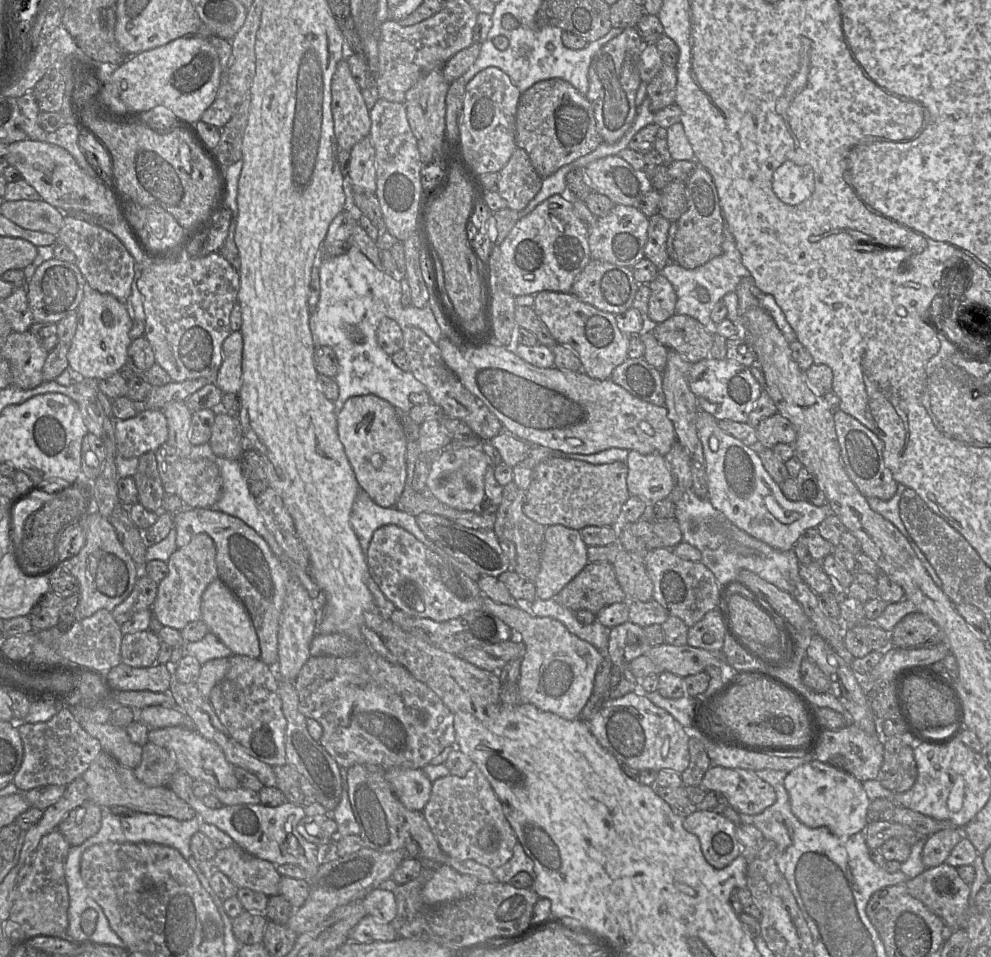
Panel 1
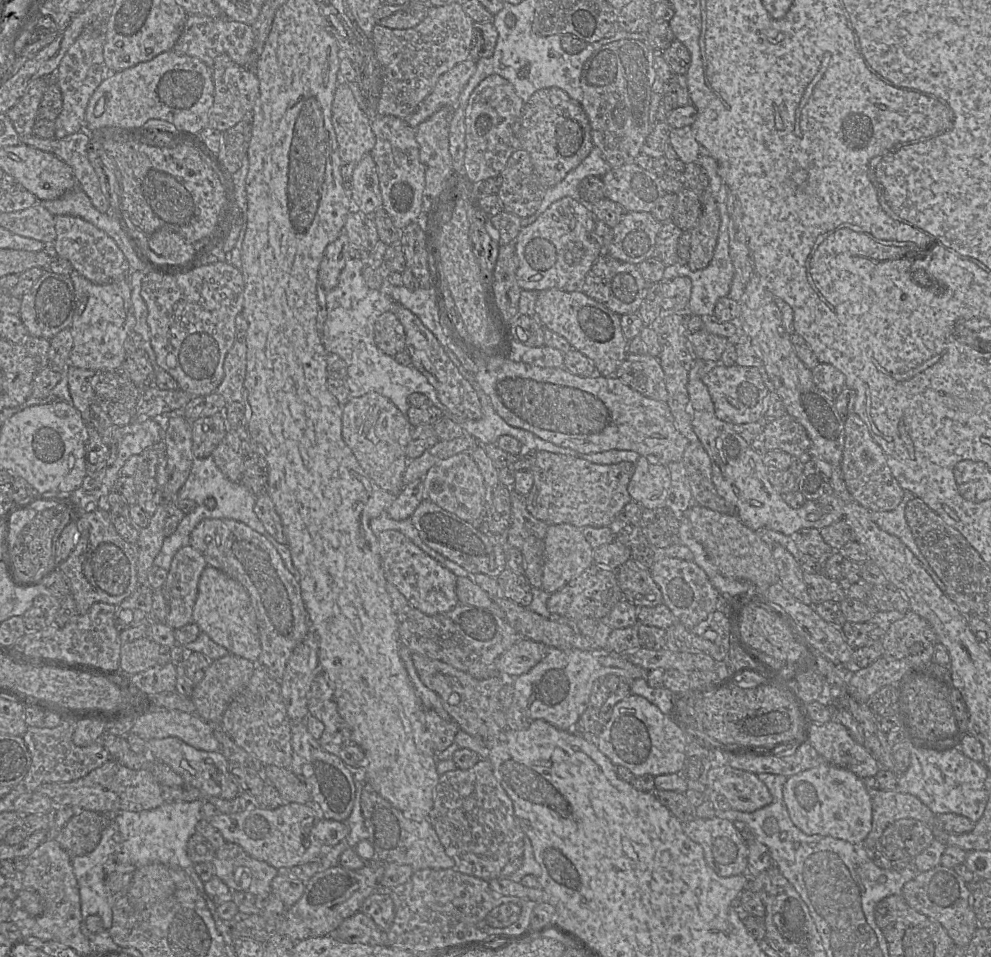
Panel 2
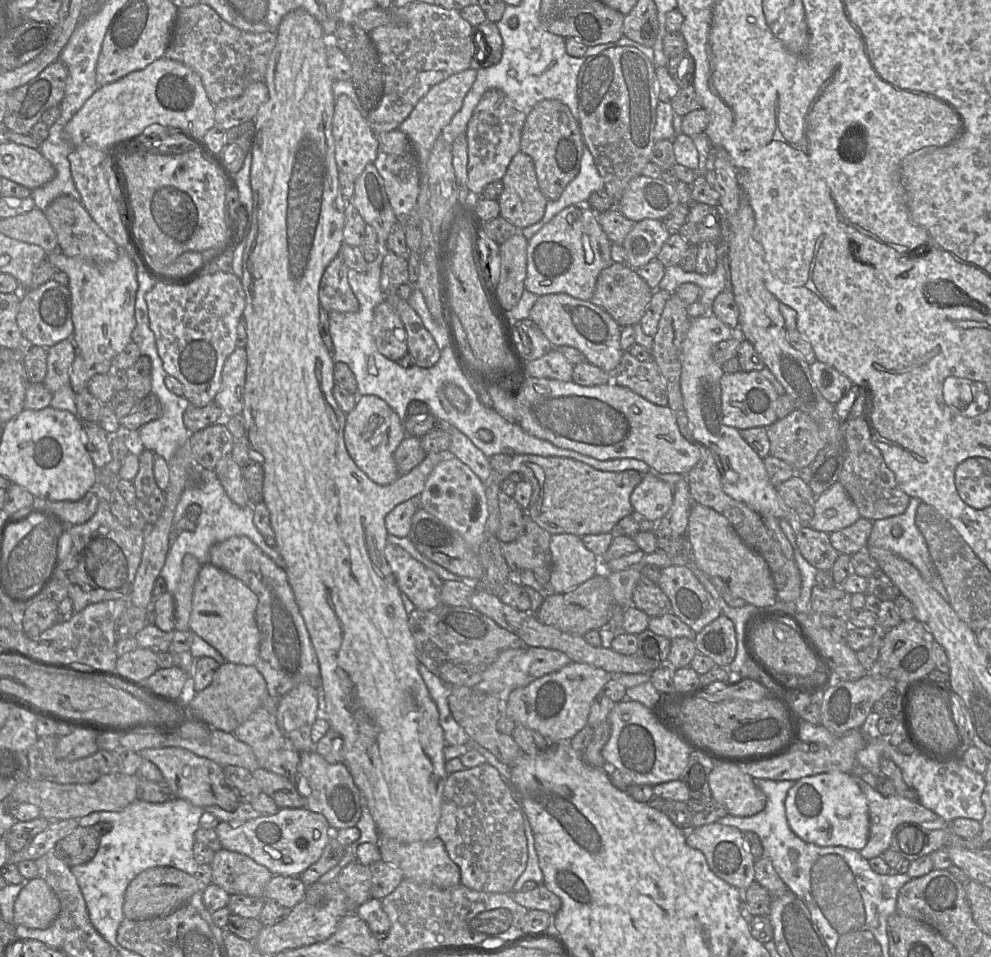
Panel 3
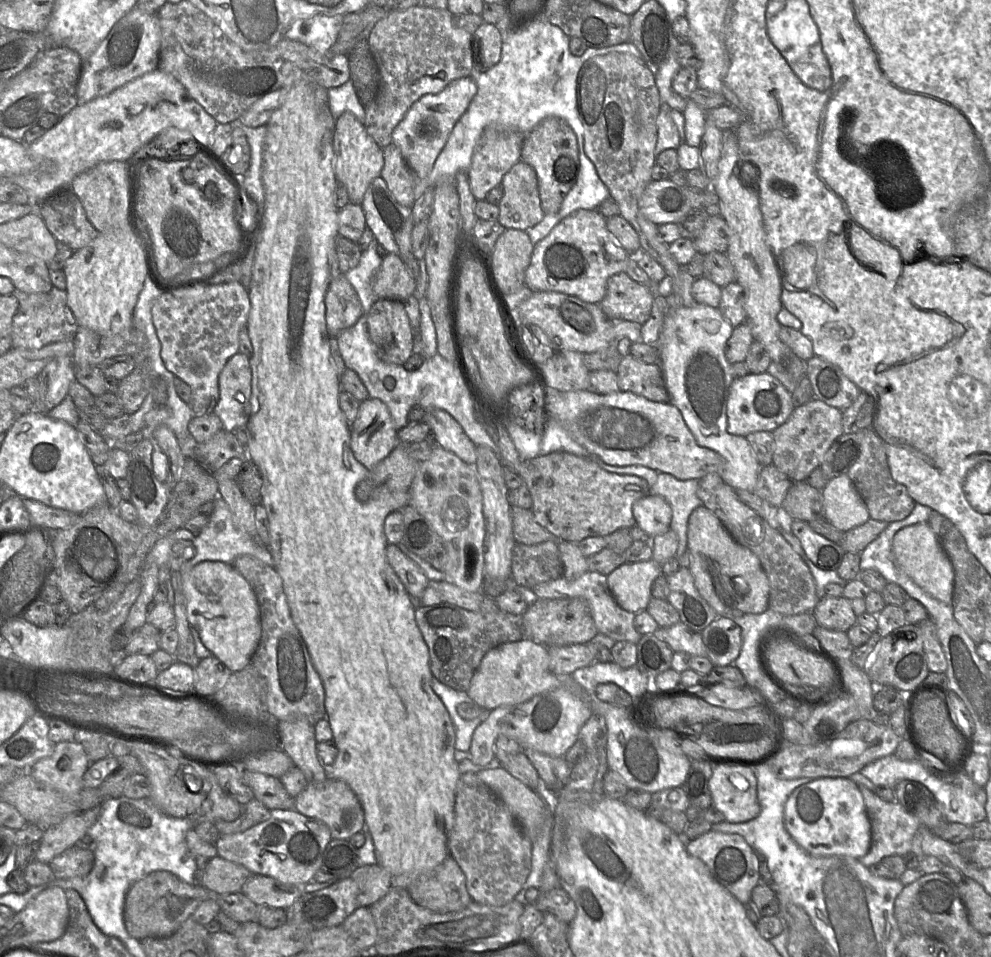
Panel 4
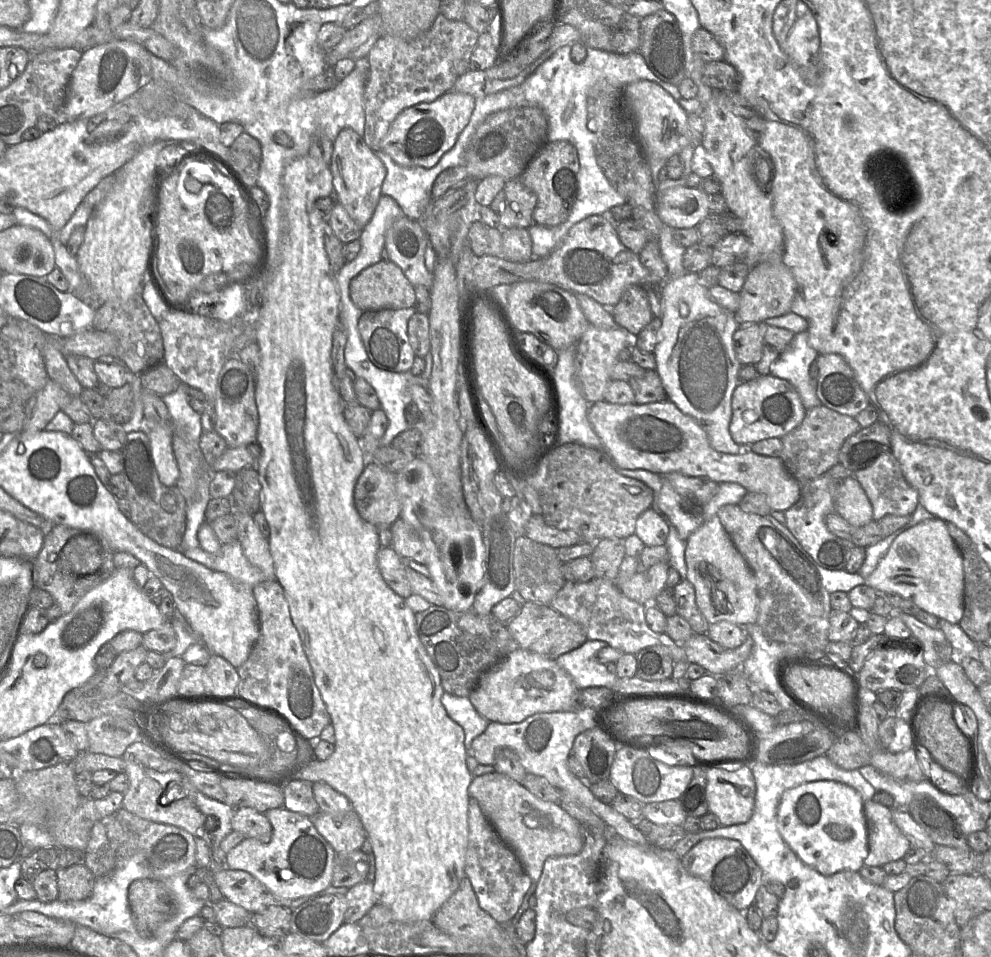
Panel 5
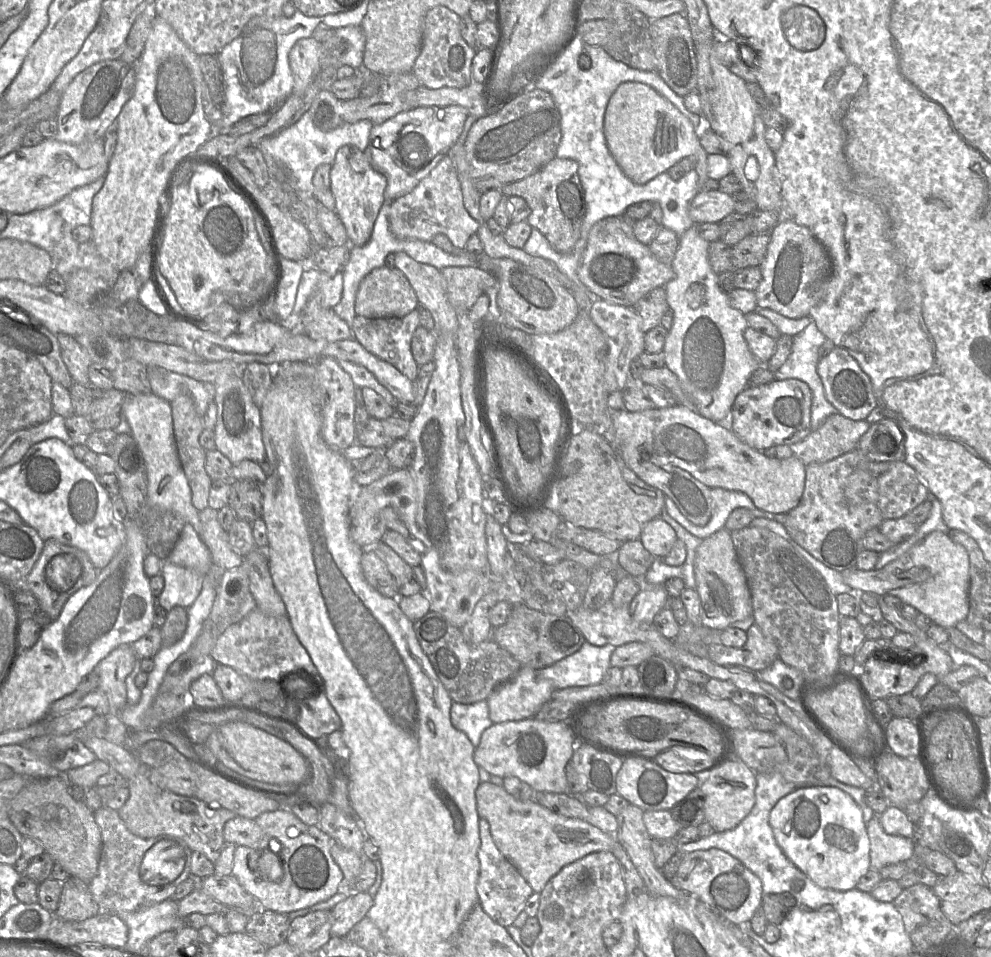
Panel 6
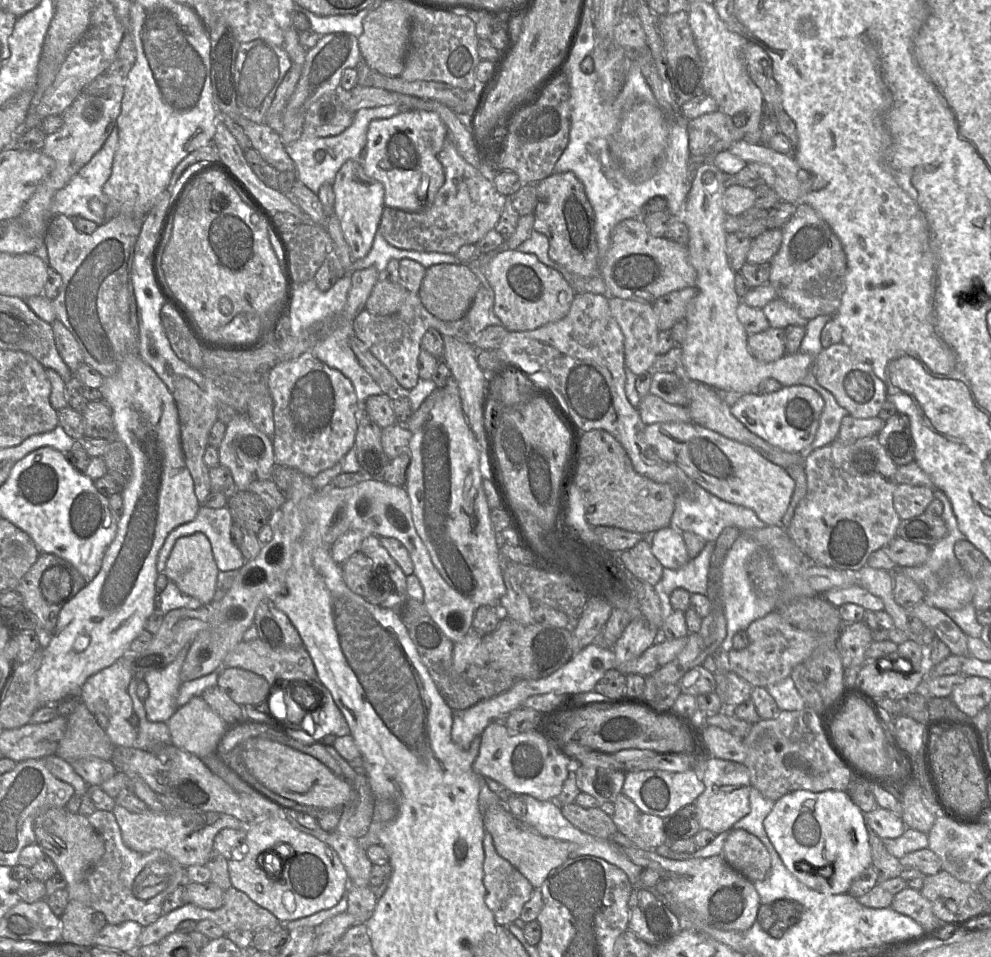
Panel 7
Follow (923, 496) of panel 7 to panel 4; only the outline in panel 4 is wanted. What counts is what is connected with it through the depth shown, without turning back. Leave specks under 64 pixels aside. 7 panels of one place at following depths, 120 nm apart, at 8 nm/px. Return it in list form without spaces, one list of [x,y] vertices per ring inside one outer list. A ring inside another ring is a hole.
[[[871,428],[861,431],[860,453],[847,475],[865,502],[871,519],[887,523],[903,520],[910,515],[916,503],[906,487],[892,478],[883,442],[876,432]]]

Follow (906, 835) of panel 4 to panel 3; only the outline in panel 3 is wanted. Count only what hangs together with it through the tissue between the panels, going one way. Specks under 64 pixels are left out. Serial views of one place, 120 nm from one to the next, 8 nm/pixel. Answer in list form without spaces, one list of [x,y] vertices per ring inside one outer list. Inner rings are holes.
[[[854,776],[854,779],[864,795],[866,796],[869,808],[870,830],[866,846],[859,852],[867,860],[880,856],[885,850],[890,848],[892,833],[897,826],[903,823],[917,823],[930,828],[944,829],[949,827],[940,816],[927,809],[920,803],[910,801],[897,794],[884,797],[876,789],[873,789],[860,777]]]

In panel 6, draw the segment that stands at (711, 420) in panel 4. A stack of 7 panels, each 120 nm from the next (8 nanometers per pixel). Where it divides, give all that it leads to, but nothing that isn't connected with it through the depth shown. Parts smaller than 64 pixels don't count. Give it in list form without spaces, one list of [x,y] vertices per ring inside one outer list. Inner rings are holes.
[[[696,224],[680,236],[672,262],[675,275],[664,286],[673,322],[662,352],[665,367],[678,377],[683,392],[692,401],[692,408],[689,409],[731,430],[731,409],[736,397],[749,386],[752,373],[765,365],[752,354],[744,338],[748,327],[746,316],[731,305],[727,293],[718,284],[718,274],[709,263],[709,245],[710,242],[700,236]]]

